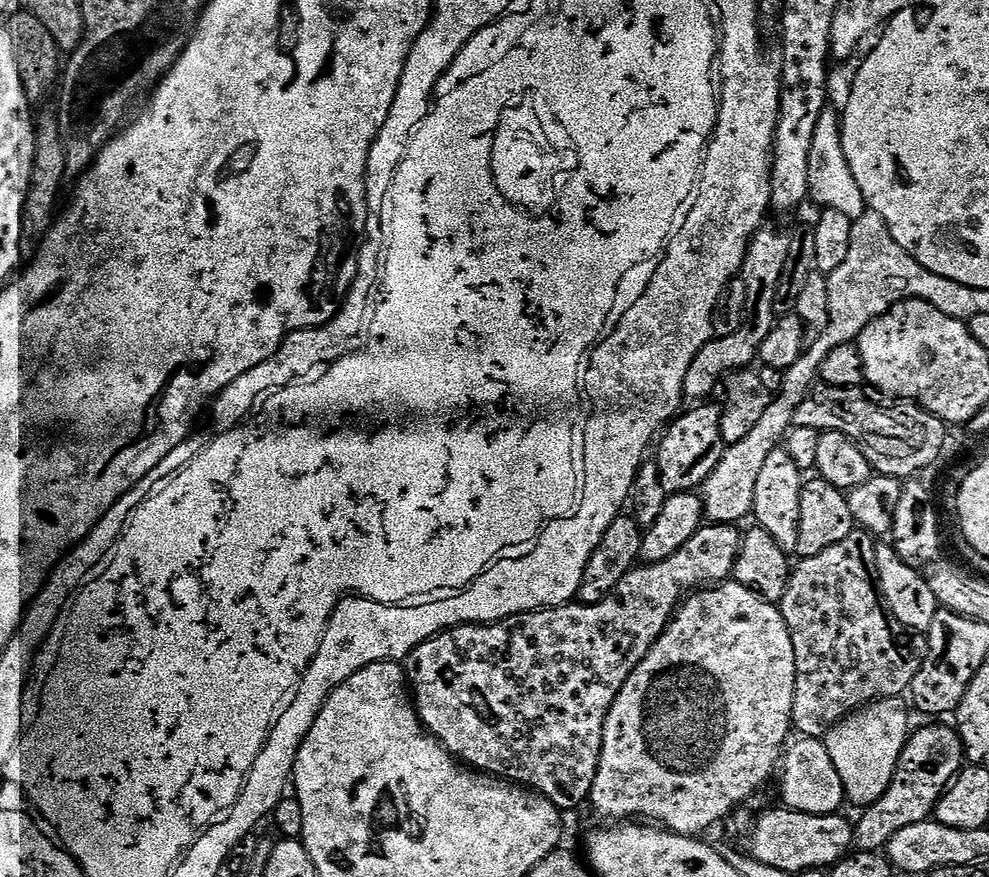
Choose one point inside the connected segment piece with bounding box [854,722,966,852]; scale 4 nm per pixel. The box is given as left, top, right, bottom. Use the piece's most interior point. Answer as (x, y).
(933, 756)

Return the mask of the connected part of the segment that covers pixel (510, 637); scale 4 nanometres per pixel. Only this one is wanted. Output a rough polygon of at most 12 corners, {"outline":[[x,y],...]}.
{"outline":[[708,522],[597,604],[460,624],[402,664],[465,765],[558,809],[686,594],[735,573]]}

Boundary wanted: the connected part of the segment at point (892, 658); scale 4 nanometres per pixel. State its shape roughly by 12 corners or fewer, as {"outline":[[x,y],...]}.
{"outline":[[857,530],[791,569],[792,727],[904,696],[927,635],[890,615]]}

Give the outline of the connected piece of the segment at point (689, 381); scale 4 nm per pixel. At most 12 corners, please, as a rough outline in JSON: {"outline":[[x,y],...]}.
{"outline":[[762,226],[738,273],[742,319],[702,345],[683,399],[704,402],[747,369],[778,319],[789,237]]}

